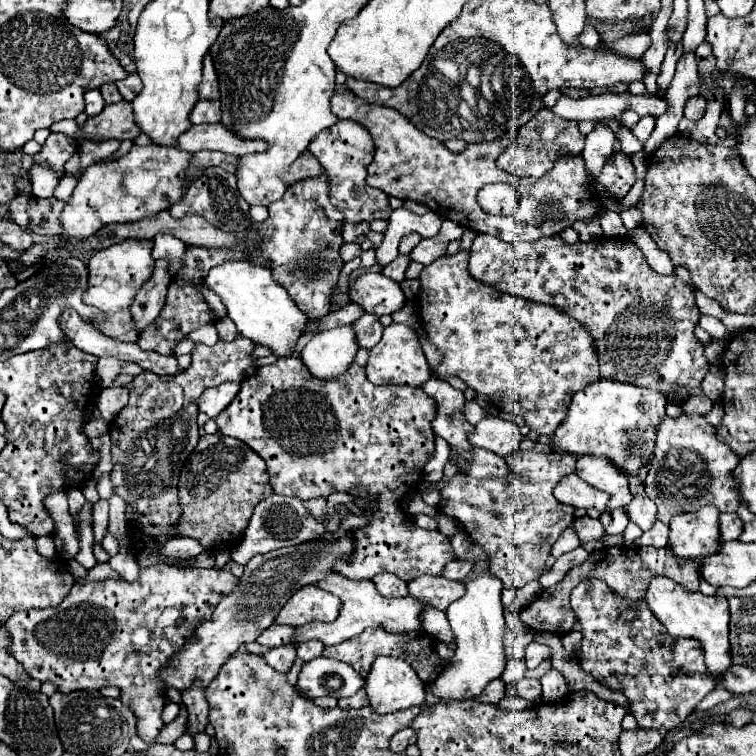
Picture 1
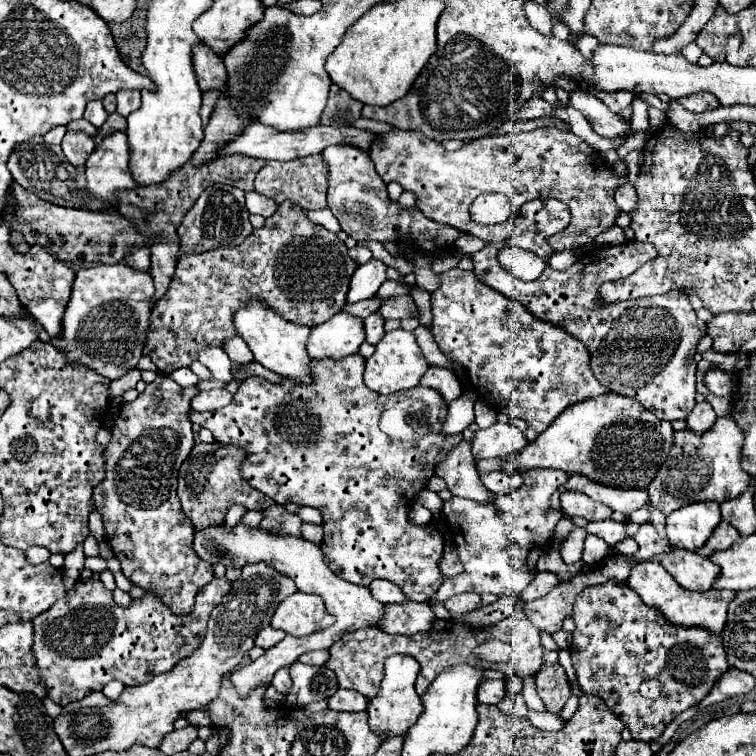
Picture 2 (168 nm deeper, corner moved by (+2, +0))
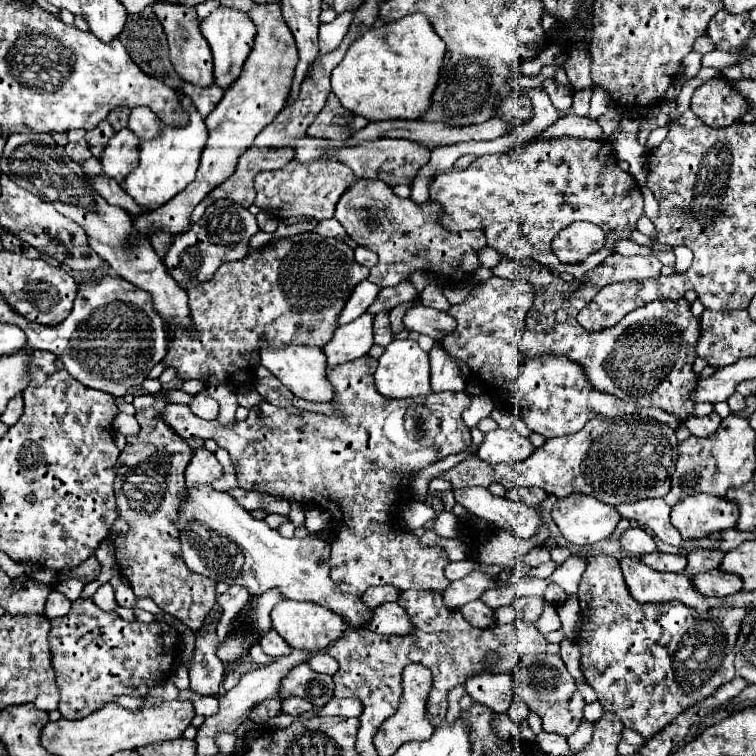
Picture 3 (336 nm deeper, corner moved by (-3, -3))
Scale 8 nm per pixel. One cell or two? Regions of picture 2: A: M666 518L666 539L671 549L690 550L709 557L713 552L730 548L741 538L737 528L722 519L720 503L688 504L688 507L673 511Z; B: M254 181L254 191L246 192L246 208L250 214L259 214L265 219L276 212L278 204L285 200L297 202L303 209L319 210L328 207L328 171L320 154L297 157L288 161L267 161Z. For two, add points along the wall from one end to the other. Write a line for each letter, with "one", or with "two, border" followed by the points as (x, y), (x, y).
A: two, border (721, 518), (711, 535), (695, 551)
B: two, border (254, 191), (271, 197), (278, 203)

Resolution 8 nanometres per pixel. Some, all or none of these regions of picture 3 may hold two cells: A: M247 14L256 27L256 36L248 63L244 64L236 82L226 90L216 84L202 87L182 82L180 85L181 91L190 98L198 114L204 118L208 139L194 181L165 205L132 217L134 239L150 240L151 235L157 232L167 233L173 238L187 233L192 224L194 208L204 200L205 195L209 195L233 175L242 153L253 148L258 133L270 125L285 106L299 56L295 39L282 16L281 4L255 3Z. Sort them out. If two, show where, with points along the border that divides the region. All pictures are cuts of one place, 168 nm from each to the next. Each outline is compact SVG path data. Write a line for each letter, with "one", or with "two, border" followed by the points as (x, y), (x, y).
A: two, border (225, 90), (221, 98), (204, 118)

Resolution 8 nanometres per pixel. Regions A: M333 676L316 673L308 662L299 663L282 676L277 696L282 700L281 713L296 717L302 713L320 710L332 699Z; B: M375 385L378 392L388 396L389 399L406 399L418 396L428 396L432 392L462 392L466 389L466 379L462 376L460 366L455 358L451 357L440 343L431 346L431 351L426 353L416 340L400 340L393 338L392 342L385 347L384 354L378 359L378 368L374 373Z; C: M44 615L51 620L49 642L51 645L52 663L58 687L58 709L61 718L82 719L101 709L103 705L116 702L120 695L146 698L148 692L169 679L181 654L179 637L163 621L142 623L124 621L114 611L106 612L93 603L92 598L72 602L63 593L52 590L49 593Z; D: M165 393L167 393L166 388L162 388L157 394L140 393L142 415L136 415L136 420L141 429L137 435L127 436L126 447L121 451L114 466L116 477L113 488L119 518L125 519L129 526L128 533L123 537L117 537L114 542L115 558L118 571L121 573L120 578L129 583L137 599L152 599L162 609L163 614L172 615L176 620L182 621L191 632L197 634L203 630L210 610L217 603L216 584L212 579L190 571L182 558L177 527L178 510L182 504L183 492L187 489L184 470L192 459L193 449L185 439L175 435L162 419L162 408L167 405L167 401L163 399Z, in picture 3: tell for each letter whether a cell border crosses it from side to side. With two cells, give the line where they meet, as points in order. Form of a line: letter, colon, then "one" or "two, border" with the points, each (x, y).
A: two, border (282, 701), (290, 695), (309, 701), (316, 708)
B: two, border (427, 353), (430, 369), (429, 382), (433, 391)
C: two, border (72, 603), (69, 610), (63, 616), (50, 619)
D: one

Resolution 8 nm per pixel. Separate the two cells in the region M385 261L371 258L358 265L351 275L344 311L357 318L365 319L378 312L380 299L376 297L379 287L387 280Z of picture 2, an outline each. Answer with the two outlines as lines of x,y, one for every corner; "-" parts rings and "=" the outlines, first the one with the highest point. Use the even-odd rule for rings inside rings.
371,258
358,265
351,275
346,303
357,303
376,297
379,287
387,280
385,261
=
374,297
362,302
346,303
343,310
347,311
348,314
356,316
357,318
365,319
367,316
374,314
374,312
378,312
379,305
380,299
378,297

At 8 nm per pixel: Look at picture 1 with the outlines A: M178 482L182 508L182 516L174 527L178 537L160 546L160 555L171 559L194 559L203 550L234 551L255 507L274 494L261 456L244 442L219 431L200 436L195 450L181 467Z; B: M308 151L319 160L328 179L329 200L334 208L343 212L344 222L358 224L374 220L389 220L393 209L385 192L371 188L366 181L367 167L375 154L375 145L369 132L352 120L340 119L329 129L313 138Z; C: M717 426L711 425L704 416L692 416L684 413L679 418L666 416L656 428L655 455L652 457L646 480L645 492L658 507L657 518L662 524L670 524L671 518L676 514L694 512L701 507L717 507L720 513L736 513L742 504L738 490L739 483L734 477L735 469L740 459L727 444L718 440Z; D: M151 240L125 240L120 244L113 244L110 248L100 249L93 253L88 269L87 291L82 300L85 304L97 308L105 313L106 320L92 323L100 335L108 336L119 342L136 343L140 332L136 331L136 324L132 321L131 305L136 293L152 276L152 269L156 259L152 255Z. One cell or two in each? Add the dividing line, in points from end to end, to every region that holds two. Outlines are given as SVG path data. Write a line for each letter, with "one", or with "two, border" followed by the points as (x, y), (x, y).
A: two, border (178, 537), (187, 536), (193, 538), (204, 549)
B: one
C: one
D: one

